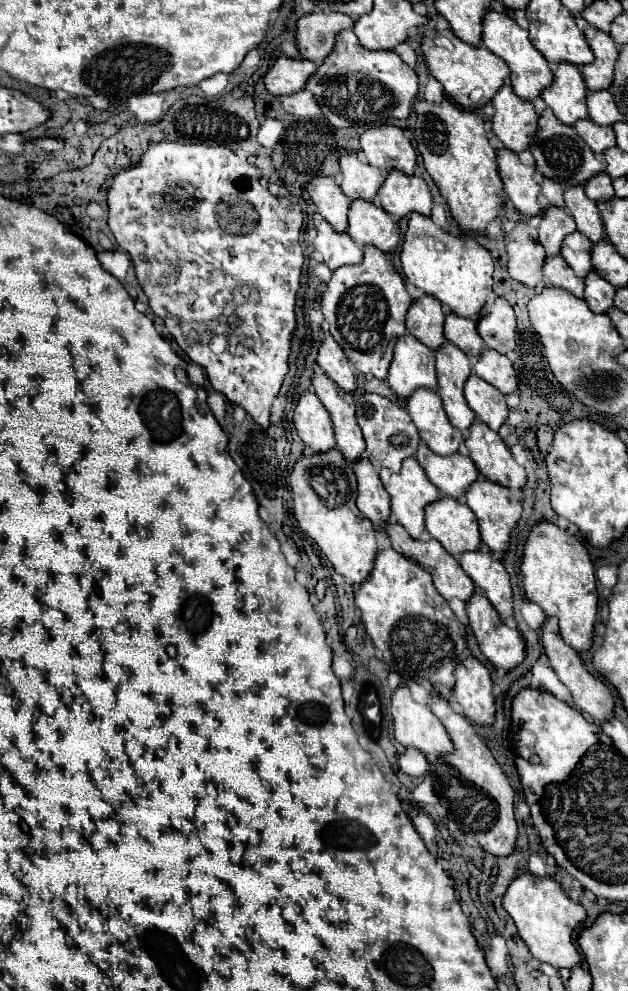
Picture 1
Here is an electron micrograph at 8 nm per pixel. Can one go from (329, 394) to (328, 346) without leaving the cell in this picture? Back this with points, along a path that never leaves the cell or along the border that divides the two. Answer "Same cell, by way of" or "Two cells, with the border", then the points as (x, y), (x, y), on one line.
Two cells, with the border (317, 367), (319, 369), (322, 369), (335, 382), (335, 385), (340, 386), (342, 390), (348, 391), (349, 393), (353, 393)

